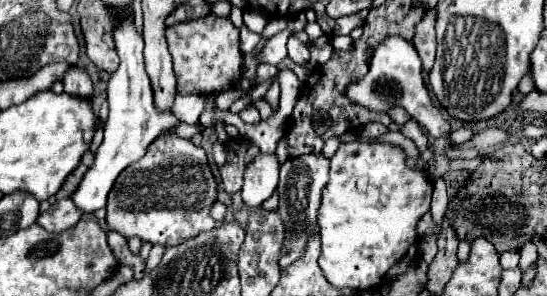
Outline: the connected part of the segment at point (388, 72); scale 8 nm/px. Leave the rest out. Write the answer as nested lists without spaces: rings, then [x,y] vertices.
[[[387,36],[379,44],[379,48],[375,50],[375,54],[371,58],[369,72],[363,78],[359,78],[359,82],[351,82],[351,86],[347,86],[347,90],[345,90],[345,94],[351,102],[355,102],[357,106],[365,106],[371,112],[387,114],[391,108],[401,106],[433,138],[445,136],[449,140],[449,134],[451,134],[449,120],[445,116],[441,116],[441,110],[437,110],[433,104],[429,88],[423,82],[421,60],[417,56],[417,50],[407,40],[403,40],[399,36]]]

